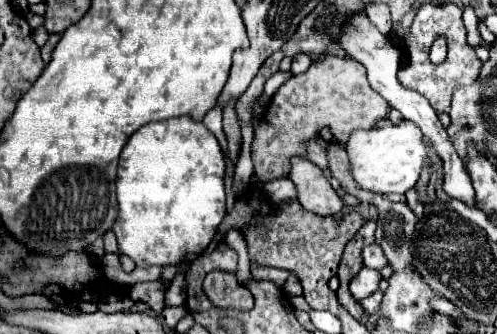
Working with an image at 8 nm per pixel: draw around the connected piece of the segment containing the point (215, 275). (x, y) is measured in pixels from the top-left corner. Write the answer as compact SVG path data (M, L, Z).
M211 271L203 281L203 291L215 307L227 311L248 311L254 306L251 292L227 271Z

